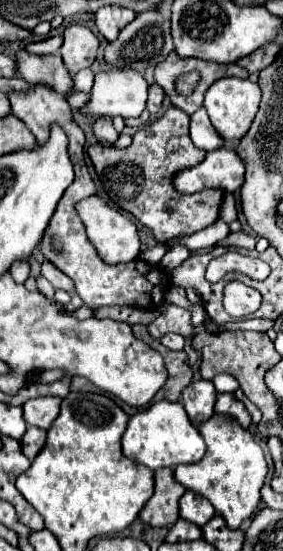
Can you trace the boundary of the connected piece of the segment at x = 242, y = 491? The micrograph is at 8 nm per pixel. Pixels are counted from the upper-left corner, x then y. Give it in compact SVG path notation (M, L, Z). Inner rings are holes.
M213 415L205 423L201 423L199 433L207 443L205 457L195 465L179 465L175 469L175 479L181 485L197 495L209 499L215 511L225 519L229 529L237 529L245 519L249 519L257 505L261 503L261 487L267 477L267 461L263 449L255 443L253 435L243 429L229 415Z

